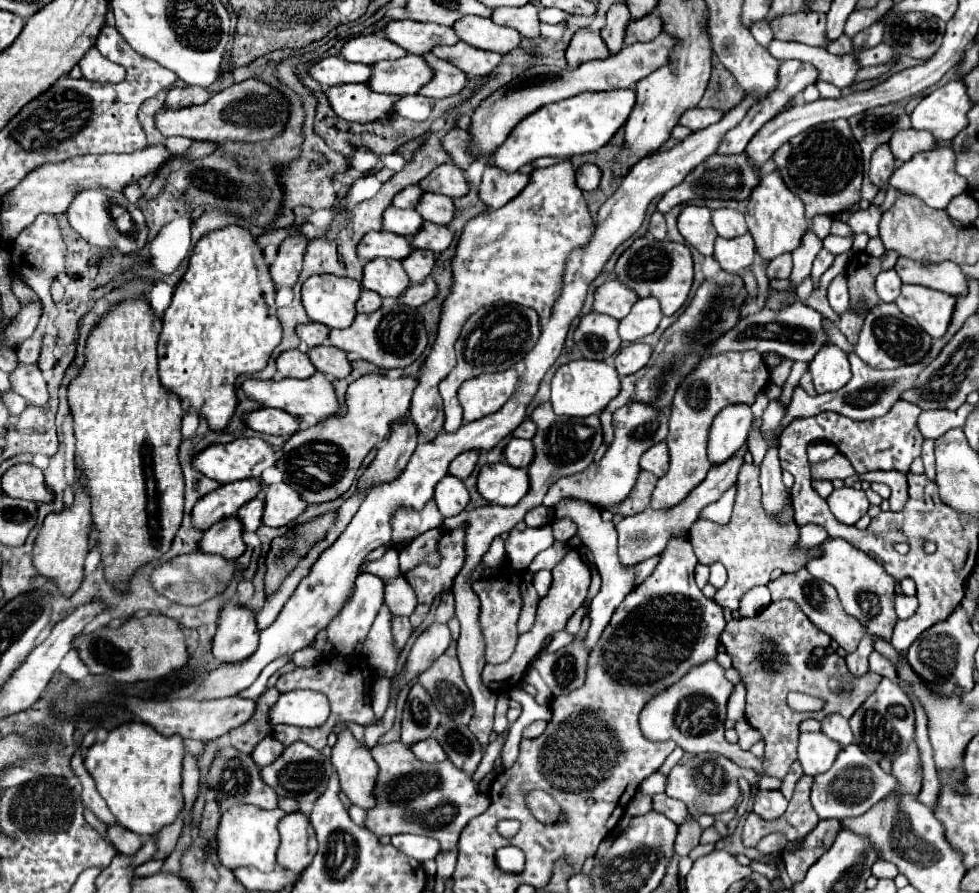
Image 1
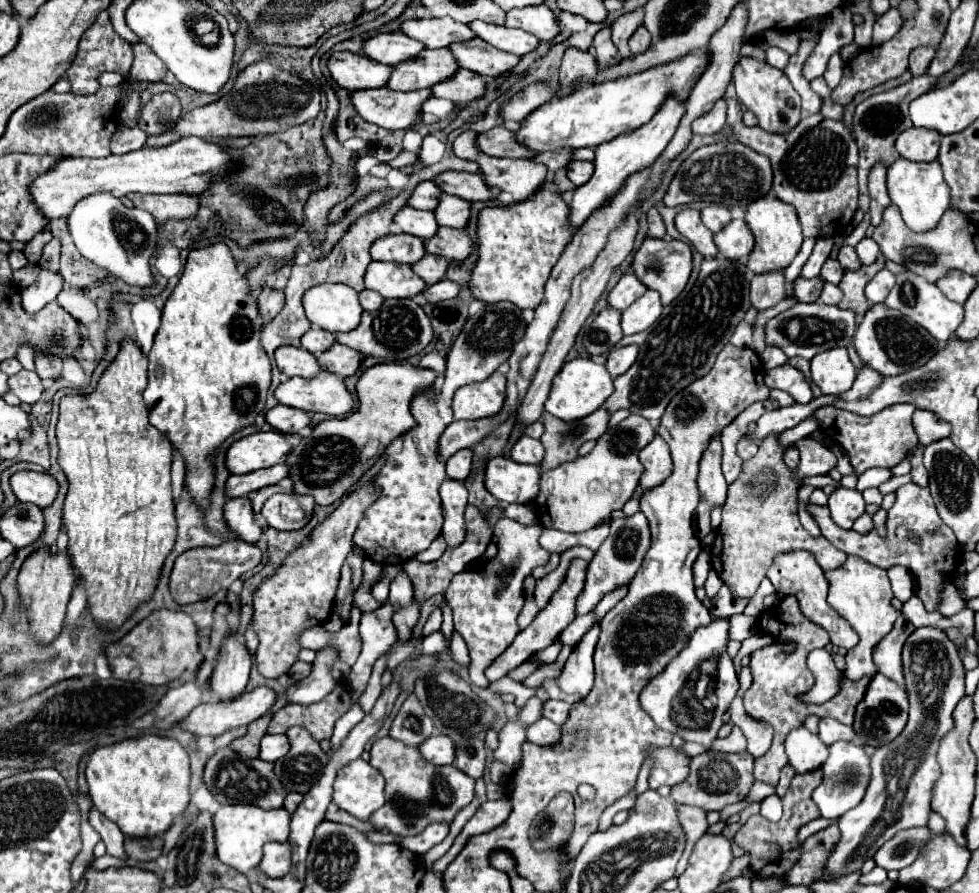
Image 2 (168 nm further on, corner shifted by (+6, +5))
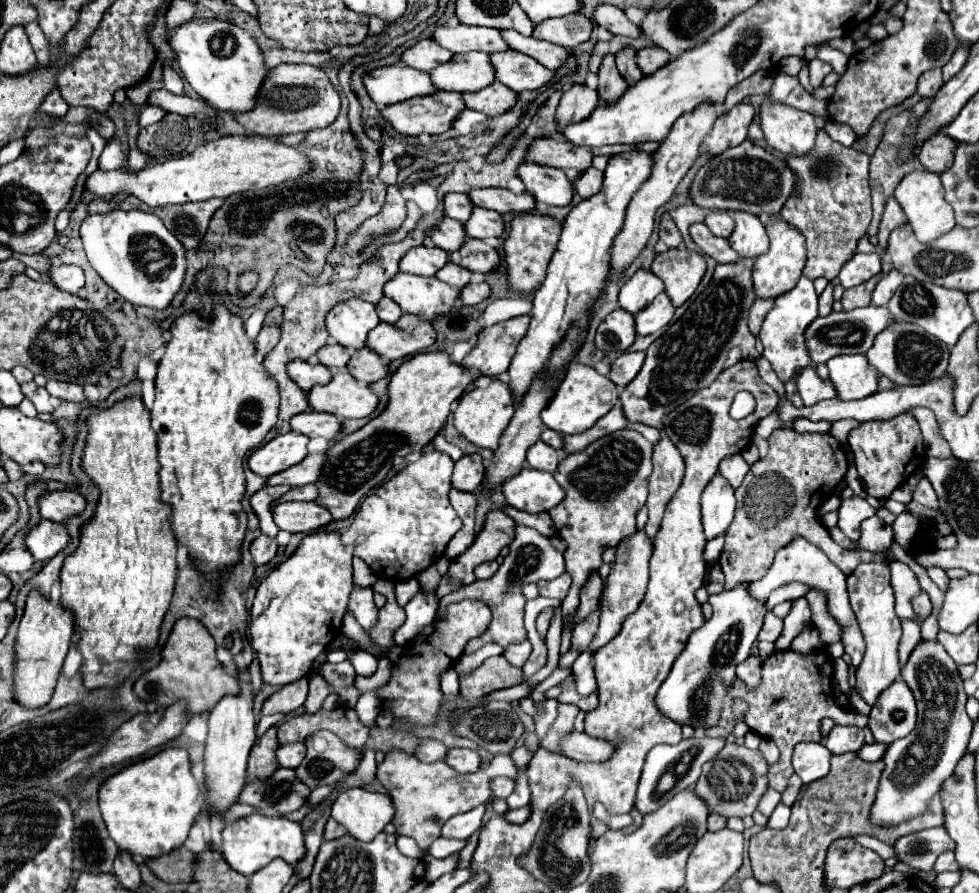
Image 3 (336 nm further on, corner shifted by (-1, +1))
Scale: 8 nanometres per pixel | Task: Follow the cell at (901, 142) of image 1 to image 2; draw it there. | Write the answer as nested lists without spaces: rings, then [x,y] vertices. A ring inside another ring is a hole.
[[[907,128],[899,134],[895,142],[895,150],[913,162],[931,162],[939,154],[941,134],[929,128]]]

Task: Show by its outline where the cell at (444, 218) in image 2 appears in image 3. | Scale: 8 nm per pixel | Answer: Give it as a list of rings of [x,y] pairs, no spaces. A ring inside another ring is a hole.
[[[476,206],[476,212],[472,212],[470,220],[464,224],[470,238],[500,238],[504,234],[504,218],[498,212],[486,210]]]

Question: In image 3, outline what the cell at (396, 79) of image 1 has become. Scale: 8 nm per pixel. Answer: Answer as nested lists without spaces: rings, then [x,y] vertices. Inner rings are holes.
[[[486,52],[456,54],[448,64],[430,74],[438,88],[448,92],[478,92],[496,80],[496,70]]]

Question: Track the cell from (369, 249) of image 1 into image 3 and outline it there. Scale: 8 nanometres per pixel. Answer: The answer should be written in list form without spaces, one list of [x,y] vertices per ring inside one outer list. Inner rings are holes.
[[[418,246],[412,248],[402,260],[400,260],[400,270],[416,276],[436,276],[436,272],[448,262],[448,252],[440,248],[426,248]]]

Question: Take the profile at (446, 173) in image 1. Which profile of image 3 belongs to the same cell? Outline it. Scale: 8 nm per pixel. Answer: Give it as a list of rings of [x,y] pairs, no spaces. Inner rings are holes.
[[[482,188],[470,192],[470,198],[476,206],[496,210],[500,214],[528,214],[536,210],[536,198],[528,192],[514,194],[504,188]]]

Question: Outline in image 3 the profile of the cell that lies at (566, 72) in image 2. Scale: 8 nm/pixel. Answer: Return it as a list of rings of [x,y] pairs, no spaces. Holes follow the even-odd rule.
[[[572,86],[568,92],[562,94],[560,106],[556,110],[556,132],[562,134],[568,124],[586,120],[592,110],[598,106],[596,90],[590,90],[588,86]]]

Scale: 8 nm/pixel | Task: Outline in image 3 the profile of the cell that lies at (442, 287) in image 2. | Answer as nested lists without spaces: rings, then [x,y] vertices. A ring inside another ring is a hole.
[[[470,282],[462,292],[460,292],[460,302],[466,306],[474,306],[490,298],[490,286],[488,282]]]

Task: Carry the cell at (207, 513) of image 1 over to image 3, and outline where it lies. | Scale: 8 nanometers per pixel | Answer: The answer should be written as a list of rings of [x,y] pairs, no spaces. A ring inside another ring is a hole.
[[[326,450],[324,452],[316,452],[316,454],[308,454],[300,464],[296,464],[296,468],[290,468],[288,472],[280,472],[276,476],[268,478],[268,484],[288,484],[288,486],[306,486],[312,484],[320,478],[320,472],[324,468],[328,460]]]

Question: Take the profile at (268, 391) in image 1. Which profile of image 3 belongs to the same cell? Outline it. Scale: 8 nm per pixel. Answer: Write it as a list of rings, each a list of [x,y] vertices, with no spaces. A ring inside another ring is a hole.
[[[346,370],[338,372],[326,386],[316,386],[308,394],[312,410],[330,412],[338,420],[366,418],[376,408],[380,398],[368,388],[360,386]]]

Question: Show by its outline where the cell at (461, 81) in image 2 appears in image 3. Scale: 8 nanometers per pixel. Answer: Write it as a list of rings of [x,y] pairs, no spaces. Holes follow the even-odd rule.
[[[498,80],[494,84],[490,84],[488,88],[484,88],[482,92],[462,94],[462,98],[470,110],[484,112],[486,116],[502,116],[518,102],[518,94],[512,92],[510,88],[506,88]]]

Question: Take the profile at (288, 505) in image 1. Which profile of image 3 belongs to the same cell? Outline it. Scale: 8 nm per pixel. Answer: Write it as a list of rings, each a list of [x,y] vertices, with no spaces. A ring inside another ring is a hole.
[[[282,502],[274,508],[274,520],[280,530],[314,532],[330,524],[332,516],[316,502]]]

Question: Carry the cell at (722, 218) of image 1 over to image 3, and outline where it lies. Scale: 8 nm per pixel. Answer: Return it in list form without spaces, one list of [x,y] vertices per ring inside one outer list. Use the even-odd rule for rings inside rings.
[[[714,210],[714,212],[710,212],[708,216],[706,216],[706,222],[704,222],[708,228],[710,228],[710,232],[714,234],[714,236],[722,236],[722,238],[730,238],[730,234],[732,234],[732,230],[734,230],[734,220],[732,220],[732,216],[728,214],[728,212],[724,212],[724,210]]]

